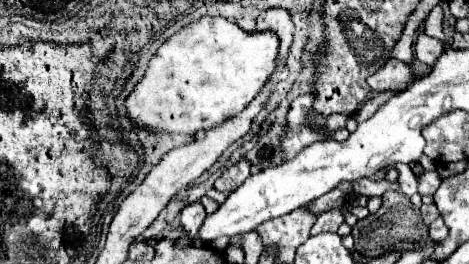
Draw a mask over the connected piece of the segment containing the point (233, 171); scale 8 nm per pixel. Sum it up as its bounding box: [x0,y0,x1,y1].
[214,158,250,192]

